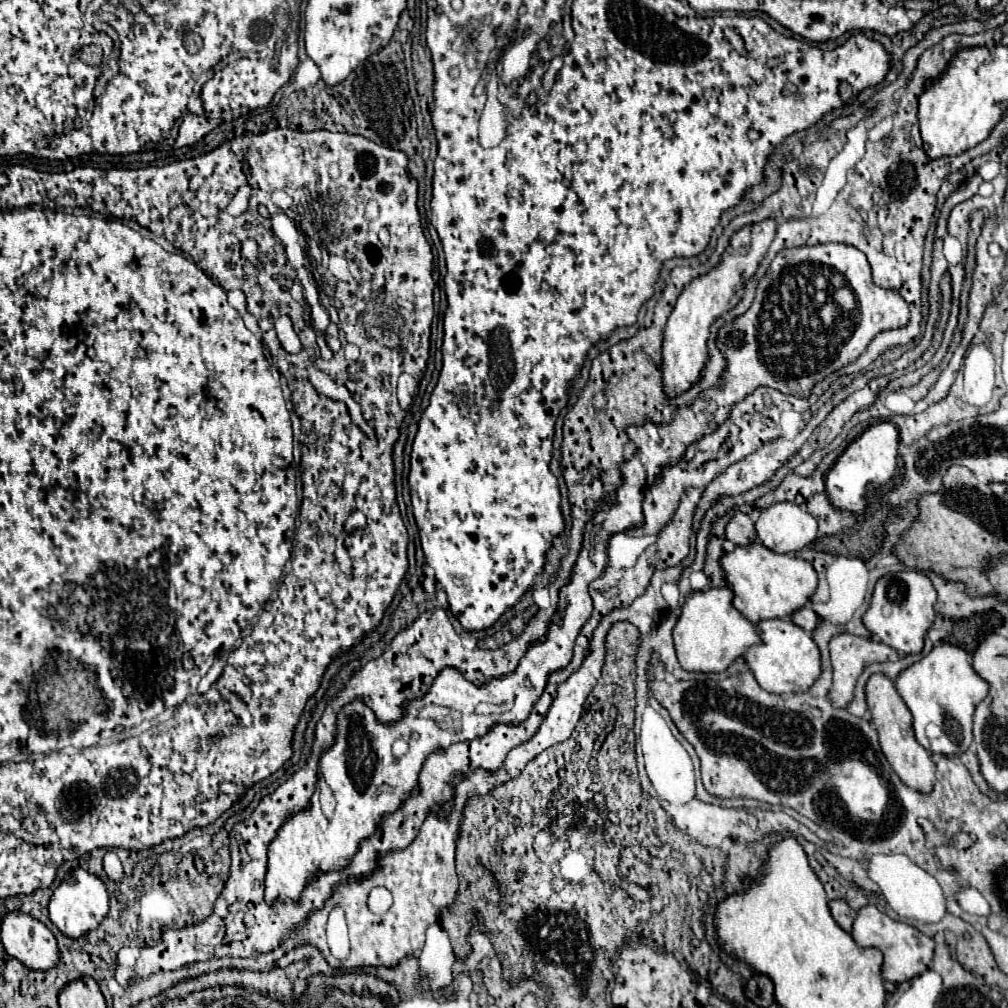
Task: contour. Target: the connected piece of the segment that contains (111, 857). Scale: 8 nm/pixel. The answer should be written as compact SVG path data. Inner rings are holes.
M107 852L105 854L103 868L105 868L105 872L107 872L109 878L113 878L113 880L121 880L123 878L123 868L121 868L121 862L119 862L119 858L117 858L115 852Z

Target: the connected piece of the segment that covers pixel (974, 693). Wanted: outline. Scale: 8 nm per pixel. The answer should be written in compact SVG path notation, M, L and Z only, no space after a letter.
M941 642L919 662L907 666L895 678L895 688L909 712L913 714L913 730L917 742L935 754L965 752L973 740L971 724L975 706L987 696L987 682L973 670L969 654L955 644Z

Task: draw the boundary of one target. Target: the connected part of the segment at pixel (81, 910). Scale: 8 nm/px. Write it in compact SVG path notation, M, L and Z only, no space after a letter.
M77 868L73 870L53 892L51 900L49 900L49 918L51 922L69 938L79 938L83 934L87 934L89 930L97 928L99 922L105 918L109 910L109 896L107 896L107 888L105 882L87 872L85 868Z

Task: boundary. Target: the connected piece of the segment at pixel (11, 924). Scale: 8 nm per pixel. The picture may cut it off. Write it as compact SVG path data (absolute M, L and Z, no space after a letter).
M11 910L3 914L1 940L7 954L21 960L27 968L45 970L59 960L53 932L27 912Z

